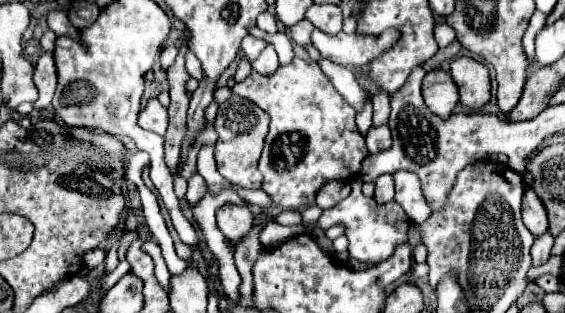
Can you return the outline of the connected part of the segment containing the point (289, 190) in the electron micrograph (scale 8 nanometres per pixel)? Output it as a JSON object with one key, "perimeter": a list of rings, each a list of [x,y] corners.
{"perimeter":[[[295,58],[291,64],[279,66],[277,72],[269,76],[251,72],[243,82],[235,84],[233,92],[243,98],[249,98],[259,108],[267,110],[271,116],[271,126],[265,140],[263,156],[259,160],[259,170],[263,172],[263,190],[269,194],[273,206],[281,210],[303,210],[315,204],[315,194],[325,182],[329,180],[351,182],[357,178],[361,162],[369,154],[365,148],[365,138],[357,130],[353,106],[333,88],[331,80],[323,74],[317,62]]]}

